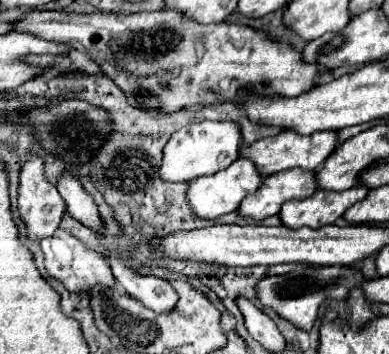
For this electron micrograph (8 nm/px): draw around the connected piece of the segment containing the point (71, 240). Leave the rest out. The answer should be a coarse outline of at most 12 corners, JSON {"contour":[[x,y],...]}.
{"contour":[[66,229],[40,241],[70,291],[112,287],[106,257]]}

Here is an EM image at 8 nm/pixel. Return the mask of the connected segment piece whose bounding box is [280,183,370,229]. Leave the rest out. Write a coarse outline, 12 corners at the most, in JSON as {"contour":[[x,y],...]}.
{"contour":[[370,187],[318,189],[312,197],[282,205],[286,227],[332,225]]}

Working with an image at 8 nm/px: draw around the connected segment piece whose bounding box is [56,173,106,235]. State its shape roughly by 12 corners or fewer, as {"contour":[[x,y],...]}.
{"contour":[[74,175],[56,181],[66,211],[76,221],[104,235],[98,205]]}

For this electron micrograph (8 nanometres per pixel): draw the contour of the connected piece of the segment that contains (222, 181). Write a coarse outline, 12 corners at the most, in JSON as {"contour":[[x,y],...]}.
{"contour":[[240,157],[192,181],[188,201],[200,219],[236,211],[262,175]]}

